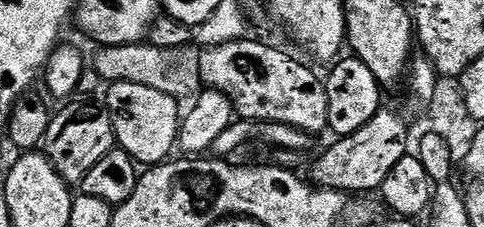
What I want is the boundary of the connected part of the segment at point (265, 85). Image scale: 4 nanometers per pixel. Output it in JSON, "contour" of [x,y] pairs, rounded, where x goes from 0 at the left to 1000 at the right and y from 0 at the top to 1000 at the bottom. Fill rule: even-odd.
{"contour":[[[510,167],[417,229],[417,260],[405,273],[415,357],[436,396],[479,419],[494,524],[595,546],[651,599],[676,577],[682,537],[671,366],[587,225]]]}

